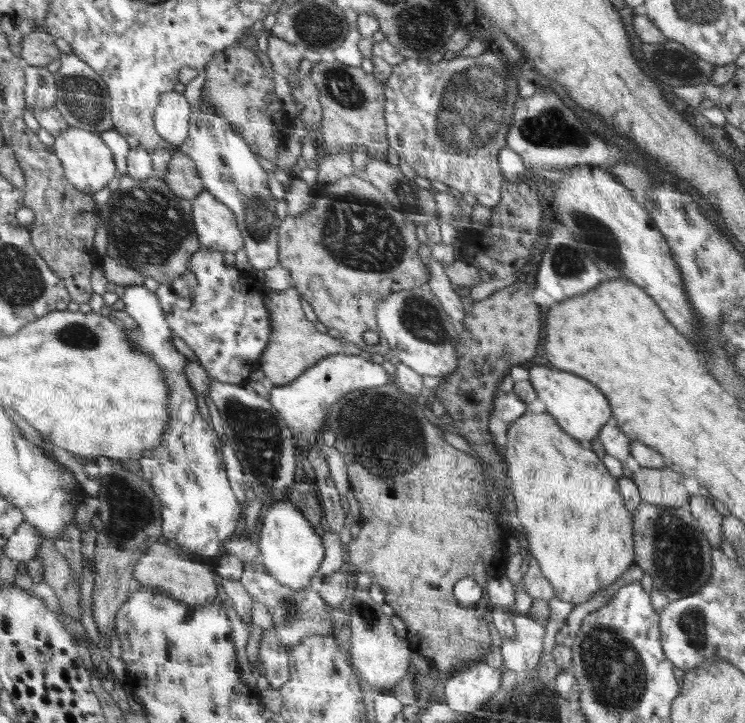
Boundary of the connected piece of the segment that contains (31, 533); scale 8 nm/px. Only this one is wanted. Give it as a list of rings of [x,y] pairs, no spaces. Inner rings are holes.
[[[26,522],[18,529],[18,533],[12,536],[10,543],[4,548],[4,557],[28,562],[38,557],[38,547],[43,542],[42,534],[36,526]]]

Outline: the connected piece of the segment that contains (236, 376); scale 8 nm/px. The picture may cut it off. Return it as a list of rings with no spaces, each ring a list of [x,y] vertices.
[[[202,247],[190,260],[189,268],[170,284],[159,284],[155,291],[161,308],[166,313],[169,327],[179,336],[206,370],[208,376],[218,382],[242,385],[242,382],[260,369],[260,356],[268,346],[272,331],[272,317],[264,301],[264,281],[254,278],[246,271],[236,270],[224,262],[222,252]]]

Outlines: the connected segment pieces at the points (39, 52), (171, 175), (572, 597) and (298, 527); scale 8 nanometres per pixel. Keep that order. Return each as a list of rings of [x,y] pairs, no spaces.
[[[42,27],[26,35],[23,40],[23,59],[30,66],[46,67],[59,60],[61,52],[54,43],[54,37]]]
[[[180,150],[171,154],[168,172],[162,179],[178,196],[185,197],[186,200],[193,200],[205,190],[203,182],[199,179],[196,164]]]
[[[526,413],[512,422],[508,426],[503,455],[509,468],[510,490],[514,503],[518,504],[518,527],[525,553],[535,558],[557,599],[571,602],[573,606],[586,602],[599,590],[615,583],[635,563],[633,516],[625,508],[620,485],[606,472],[598,456],[582,448],[551,414]]]
[[[287,500],[276,502],[268,512],[264,508],[260,532],[262,534],[255,538],[261,552],[260,563],[270,576],[295,591],[304,591],[310,587],[312,578],[320,572],[325,560],[325,546],[322,546],[324,538],[316,536],[314,528],[301,510]]]

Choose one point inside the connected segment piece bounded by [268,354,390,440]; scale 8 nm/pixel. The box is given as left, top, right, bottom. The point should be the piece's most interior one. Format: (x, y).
(303, 403)

